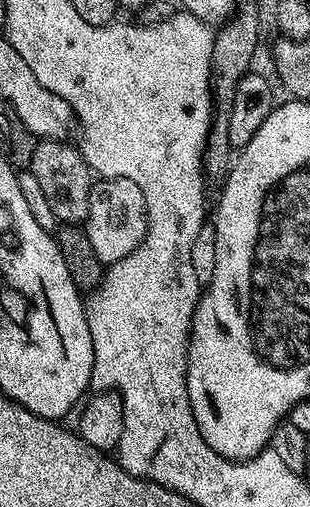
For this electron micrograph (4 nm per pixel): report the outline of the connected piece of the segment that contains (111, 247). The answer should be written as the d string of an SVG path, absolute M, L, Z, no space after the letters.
M102 177L93 184L84 230L103 265L120 261L133 253L144 241L146 224L146 198L136 181L128 181L124 177Z

